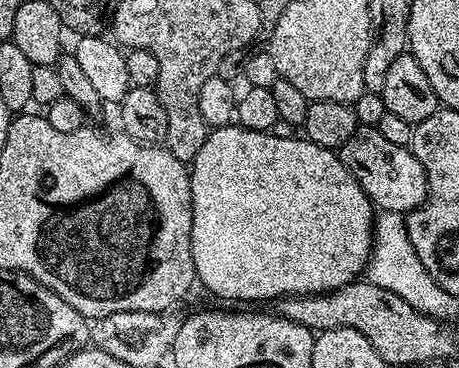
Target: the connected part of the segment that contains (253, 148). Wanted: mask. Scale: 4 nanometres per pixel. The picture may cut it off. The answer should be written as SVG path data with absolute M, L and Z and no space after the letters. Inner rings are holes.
M218 125L193 156L189 169L191 199L193 200L193 222L191 223L191 255L193 271L198 282L201 281L217 297L225 301L270 301L276 302L282 297L294 295L312 295L330 293L344 285L358 280L369 264L369 250L373 247L373 222L375 206L368 195L359 187L355 175L341 161L332 149L324 149L314 141L300 136L277 137L271 131L260 133L254 129L244 129L242 125Z

